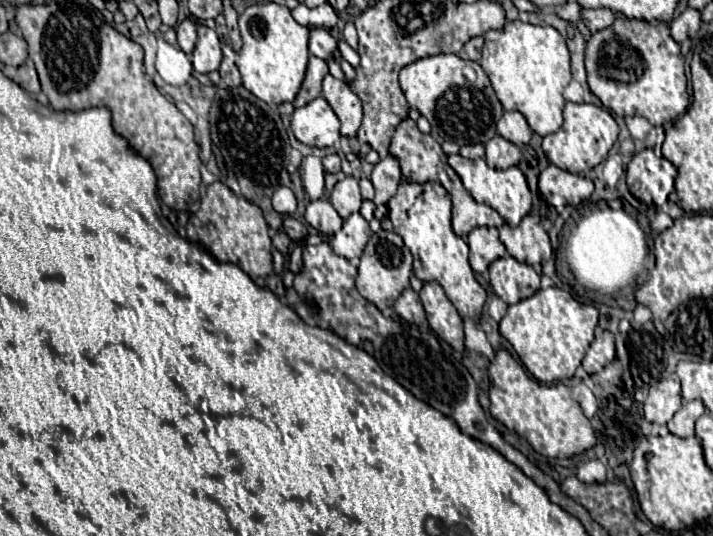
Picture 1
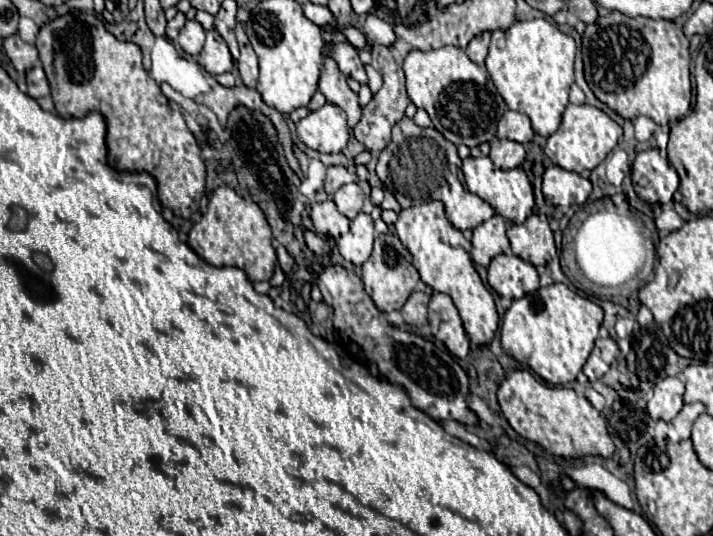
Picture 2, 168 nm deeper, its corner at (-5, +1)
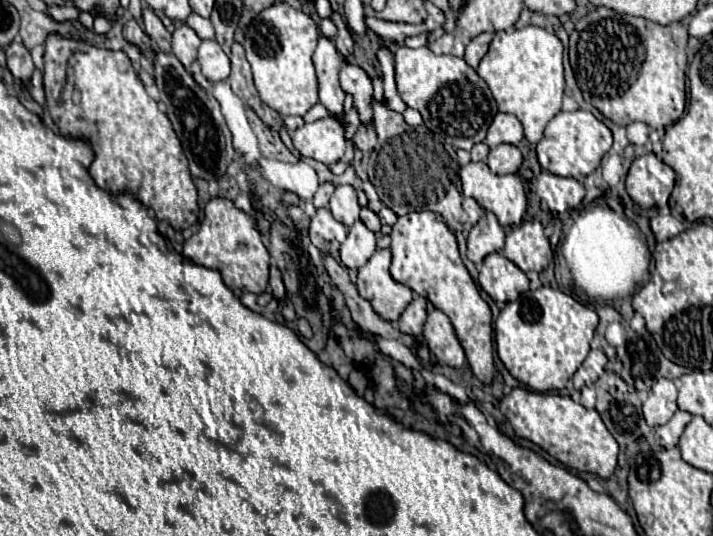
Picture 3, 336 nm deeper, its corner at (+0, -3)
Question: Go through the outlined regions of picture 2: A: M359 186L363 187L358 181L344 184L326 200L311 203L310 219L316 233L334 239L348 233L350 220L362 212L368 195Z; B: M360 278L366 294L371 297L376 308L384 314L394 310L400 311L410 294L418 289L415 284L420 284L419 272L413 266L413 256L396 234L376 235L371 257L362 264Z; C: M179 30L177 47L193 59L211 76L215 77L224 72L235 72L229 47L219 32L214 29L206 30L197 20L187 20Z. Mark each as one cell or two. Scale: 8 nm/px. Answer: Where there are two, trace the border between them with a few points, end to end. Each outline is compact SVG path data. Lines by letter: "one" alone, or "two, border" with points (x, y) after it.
A: two, border (331, 196), (335, 206), (349, 220)
B: one
C: two, border (206, 31), (204, 44), (197, 58)

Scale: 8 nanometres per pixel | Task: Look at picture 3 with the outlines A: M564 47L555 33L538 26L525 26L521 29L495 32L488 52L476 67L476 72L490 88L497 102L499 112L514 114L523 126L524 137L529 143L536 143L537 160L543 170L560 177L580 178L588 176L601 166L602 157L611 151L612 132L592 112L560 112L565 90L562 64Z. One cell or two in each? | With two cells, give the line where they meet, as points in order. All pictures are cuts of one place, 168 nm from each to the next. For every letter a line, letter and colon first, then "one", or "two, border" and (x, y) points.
A: two, border (559, 111), (545, 125), (543, 134), (537, 143)

